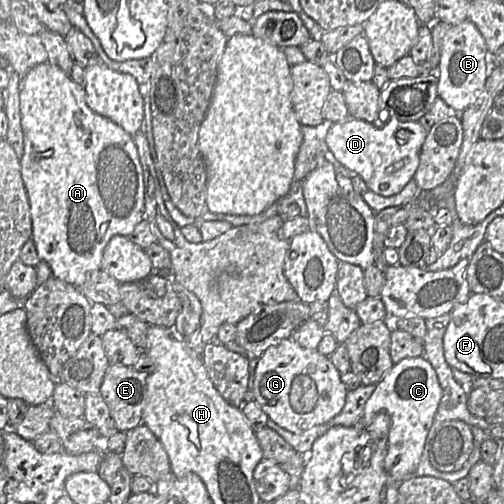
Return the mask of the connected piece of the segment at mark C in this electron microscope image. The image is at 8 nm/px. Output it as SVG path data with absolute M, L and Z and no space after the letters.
M420 356L404 358L394 364L376 384L375 390L366 401L360 423L363 426L369 426L380 412L385 412L389 416L390 427L384 468L394 481L401 482L405 477L414 475L441 397L442 388L435 370Z

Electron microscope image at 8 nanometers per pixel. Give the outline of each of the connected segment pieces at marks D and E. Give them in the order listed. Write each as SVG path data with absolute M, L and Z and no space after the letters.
M348 117L344 121L333 122L326 133L325 142L335 159L356 172L369 190L381 196L392 196L399 193L414 177L426 135L427 132L418 121L401 122L392 119L378 128L371 122Z
M127 366L108 367L100 395L107 404L118 431L128 432L143 423L148 375Z

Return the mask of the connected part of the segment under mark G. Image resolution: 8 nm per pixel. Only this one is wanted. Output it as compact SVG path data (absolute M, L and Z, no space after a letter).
M291 338L269 347L255 370L254 400L278 426L302 434L329 422L343 409L348 390L329 356L301 347Z

